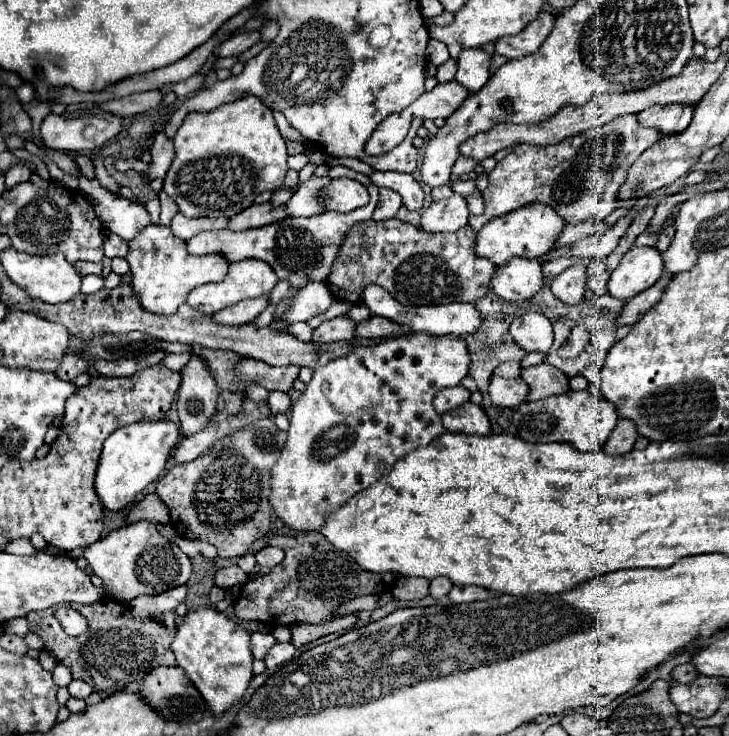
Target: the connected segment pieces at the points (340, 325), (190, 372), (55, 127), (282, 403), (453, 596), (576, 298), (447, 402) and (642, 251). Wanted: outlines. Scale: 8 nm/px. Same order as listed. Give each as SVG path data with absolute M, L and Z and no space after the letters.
M338 316L332 320L322 322L316 330L312 340L314 342L334 342L334 340L352 340L356 330L356 322L348 316Z
M192 356L192 360L182 368L178 390L178 416L184 436L196 434L212 422L216 398L216 380L210 376L204 360L200 356Z
M48 114L40 128L40 138L56 150L98 150L122 130L118 116L84 114L66 118L64 114Z
M270 392L268 406L270 406L270 410L272 410L272 416L286 414L286 410L290 408L290 398L288 398L288 394L284 394L284 392Z
M454 586L448 594L448 598L454 604L468 604L468 602L476 602L476 600L488 600L492 594L486 588L480 586Z
M576 264L562 274L558 274L550 288L564 304L578 304L584 298L584 286L586 286L586 266Z
M450 386L450 388L436 392L434 408L436 408L438 414L444 414L444 412L468 402L468 398L470 398L470 390L466 390L462 386Z
M632 246L610 274L608 292L620 300L630 300L642 290L650 288L662 274L662 254L652 246Z

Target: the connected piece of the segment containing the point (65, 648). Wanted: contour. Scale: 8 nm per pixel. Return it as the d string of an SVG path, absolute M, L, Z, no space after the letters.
M104 600L104 602L86 604L86 606L72 604L72 608L76 608L80 614L84 614L90 624L86 634L82 634L78 638L70 638L64 630L58 630L58 620L54 618L56 608L58 606L28 614L26 616L28 626L32 632L36 632L44 640L44 648L58 662L62 662L76 680L88 682L94 692L114 694L116 690L122 690L124 686L138 682L146 674L146 664L148 664L148 668L156 668L160 664L176 666L174 654L170 650L176 630L166 628L158 620L144 622L144 618L132 618L128 604L124 604L124 602Z

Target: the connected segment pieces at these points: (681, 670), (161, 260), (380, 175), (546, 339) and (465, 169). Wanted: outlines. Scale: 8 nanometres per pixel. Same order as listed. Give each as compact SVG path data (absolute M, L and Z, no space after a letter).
M680 664L672 670L672 682L680 682L680 684L688 684L698 676L698 672L694 670L694 666L690 664Z
M150 224L132 242L128 264L132 272L132 288L140 298L140 304L156 314L174 314L192 288L208 282L220 282L228 276L230 262L222 254L192 256L186 252L184 240L176 238L168 226Z
M374 172L370 176L370 180L376 186L388 186L392 190L396 190L402 196L404 206L410 212L420 212L422 204L424 204L424 192L420 188L420 184L414 180L412 174L402 174L402 172Z
M526 312L520 318L514 318L510 334L514 342L526 352L548 352L552 346L552 324L540 312Z
M460 156L460 158L458 158L456 162L454 162L454 166L452 166L452 176L462 176L462 174L470 174L470 172L474 172L474 168L476 168L476 160Z

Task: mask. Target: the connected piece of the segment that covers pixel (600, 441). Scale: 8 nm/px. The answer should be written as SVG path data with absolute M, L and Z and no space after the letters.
M568 390L568 394L558 394L552 398L542 398L538 402L524 402L514 412L514 426L518 428L518 436L526 442L570 442L580 452L594 452L602 450L604 442L608 440L610 432L618 422L616 406L608 400L594 400L588 390Z

